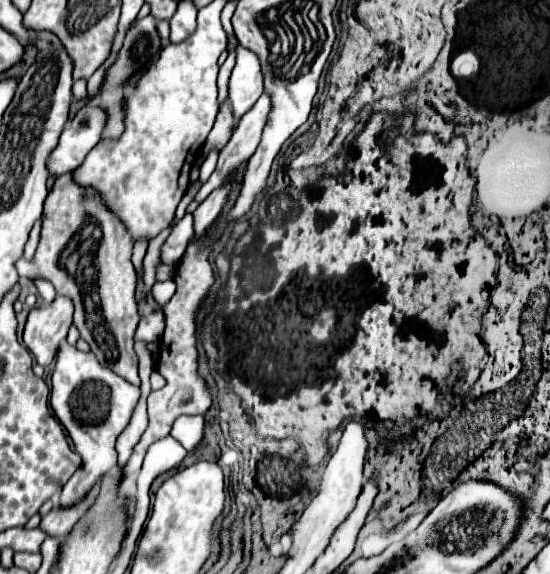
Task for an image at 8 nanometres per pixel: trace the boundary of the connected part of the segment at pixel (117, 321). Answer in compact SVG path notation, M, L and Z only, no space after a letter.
M73 173L59 175L59 179L57 179L55 185L53 185L53 191L49 193L49 197L47 197L47 201L45 201L45 211L43 211L43 215L45 215L45 221L43 221L43 231L41 231L39 247L37 247L33 259L27 261L27 265L25 265L25 269L27 269L29 275L23 273L21 277L27 277L27 279L31 279L31 281L35 281L35 279L47 279L47 281L53 283L53 287L55 287L55 291L57 291L59 295L71 297L73 303L75 303L75 321L73 321L73 323L75 323L75 327L79 329L81 339L85 339L85 341L89 343L91 353L95 353L95 357L99 359L99 363L103 363L105 367L111 367L111 371L115 371L119 377L123 377L123 379L127 379L131 385L137 385L137 387L139 387L141 381L139 381L139 375L137 375L137 355L135 355L135 351L133 351L133 335L135 335L135 329L137 329L137 323L139 323L137 299L135 299L137 281L135 281L135 267L133 267L133 263L131 263L133 239L131 239L131 233L127 231L127 225L125 225L113 211L109 211L105 199L99 195L99 191L95 191L95 189L91 189L91 187L81 187L79 183L75 183Z

